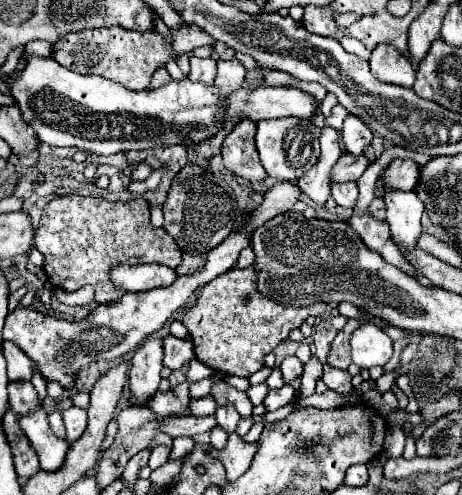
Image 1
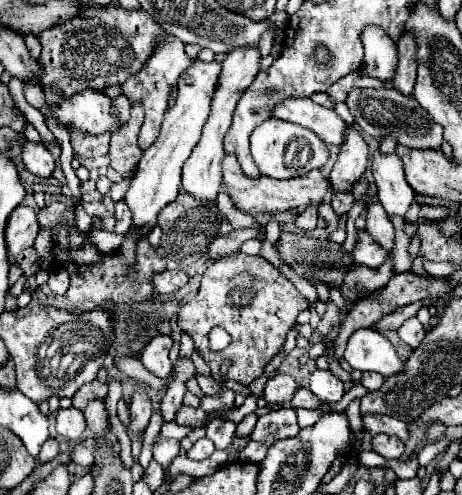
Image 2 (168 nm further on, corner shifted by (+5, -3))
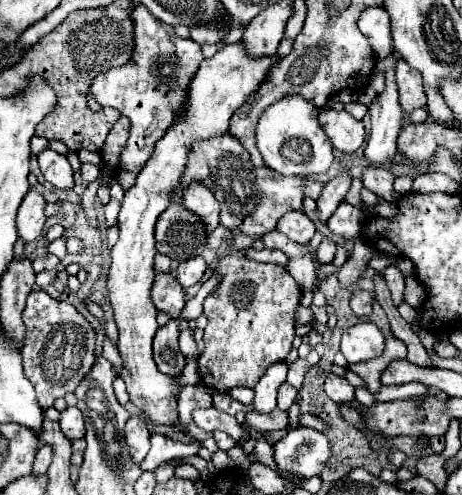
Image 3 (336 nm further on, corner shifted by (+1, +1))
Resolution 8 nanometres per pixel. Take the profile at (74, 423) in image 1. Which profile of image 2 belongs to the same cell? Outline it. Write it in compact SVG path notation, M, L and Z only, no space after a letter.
M76 407L60 409L56 415L56 431L64 439L80 441L84 431L86 431L86 419L84 419L82 411Z

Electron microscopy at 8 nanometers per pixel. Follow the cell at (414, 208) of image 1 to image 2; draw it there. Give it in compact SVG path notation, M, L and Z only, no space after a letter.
M376 149L372 153L372 175L378 187L378 199L386 213L404 217L414 199L414 191L404 179L400 157L396 153L384 155Z

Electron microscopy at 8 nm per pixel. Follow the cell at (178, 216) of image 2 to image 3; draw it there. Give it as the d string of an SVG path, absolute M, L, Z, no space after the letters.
M172 203L156 223L156 249L170 259L188 261L202 255L208 245L208 233L196 213Z

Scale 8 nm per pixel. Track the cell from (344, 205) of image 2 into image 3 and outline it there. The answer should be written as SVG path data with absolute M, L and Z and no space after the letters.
M342 201L340 207L328 219L328 229L340 237L358 237L362 231L362 209Z

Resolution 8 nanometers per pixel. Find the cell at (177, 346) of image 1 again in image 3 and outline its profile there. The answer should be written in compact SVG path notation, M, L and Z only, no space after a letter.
M170 319L164 327L158 329L154 337L154 361L158 365L158 371L166 375L176 375L186 365L186 359L178 347L180 337L178 323L180 323L178 319Z

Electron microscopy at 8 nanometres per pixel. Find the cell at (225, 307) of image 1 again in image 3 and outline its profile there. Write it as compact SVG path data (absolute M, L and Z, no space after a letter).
M244 249L230 251L228 255L220 257L214 271L220 271L222 281L220 287L216 287L212 295L204 299L204 315L208 317L208 325L204 329L206 351L198 357L200 379L204 385L210 385L220 393L238 385L254 387L258 379L268 371L268 367L278 361L284 361L288 351L292 349L292 341L296 337L294 313L302 295L300 287L284 267L252 261L246 257Z

